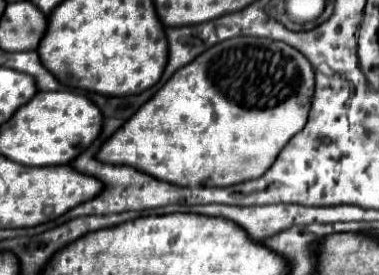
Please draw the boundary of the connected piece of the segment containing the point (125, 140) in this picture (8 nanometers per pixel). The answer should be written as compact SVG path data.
M239 36L239 38L231 38L227 42L219 42L211 48L207 48L203 54L199 54L199 58L195 58L193 62L189 62L187 66L179 68L161 90L157 90L157 94L153 94L109 140L103 142L103 146L99 148L99 152L95 154L97 160L107 162L107 164L125 164L125 166L133 166L161 182L169 182L175 186L229 186L229 184L239 184L245 180L253 180L257 176L261 176L277 158L277 154L281 152L281 148L289 142L289 138L293 138L307 122L307 114L311 108L311 98L313 98L313 68L307 62L307 58L303 54L299 54L295 48L283 44L283 42L273 42L267 38L251 38L251 36Z

